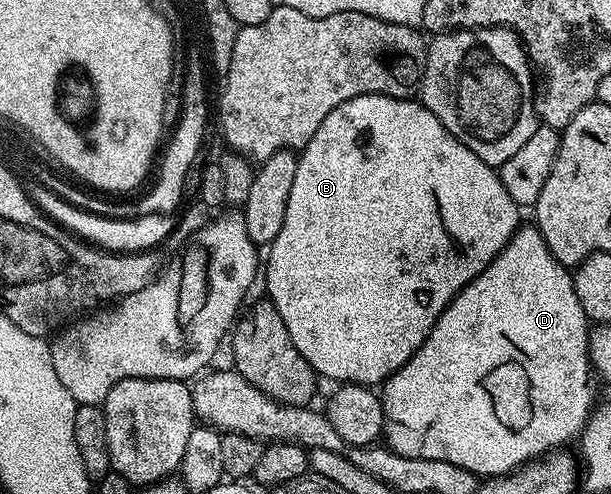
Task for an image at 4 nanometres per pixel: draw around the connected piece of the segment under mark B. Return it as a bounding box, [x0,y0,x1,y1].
[265,93,522,386]

